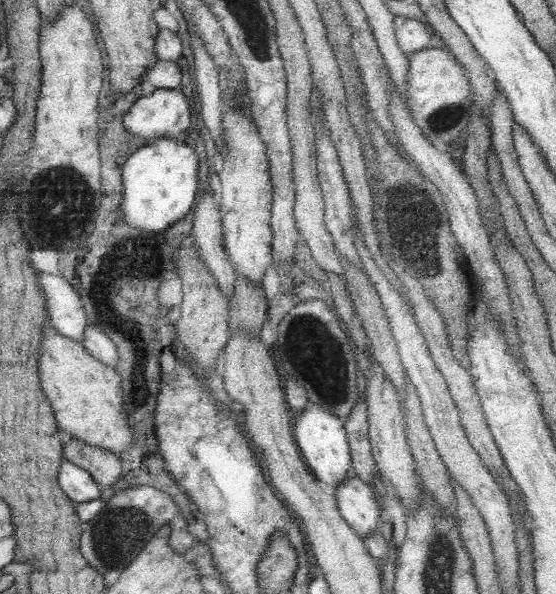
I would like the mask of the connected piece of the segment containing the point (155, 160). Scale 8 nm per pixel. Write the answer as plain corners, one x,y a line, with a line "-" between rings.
157,138
149,141
147,145
136,149
122,164
122,200
119,203
123,223
141,231
159,233
179,221
188,213
193,205
197,193
197,154
187,144
179,144
174,139

